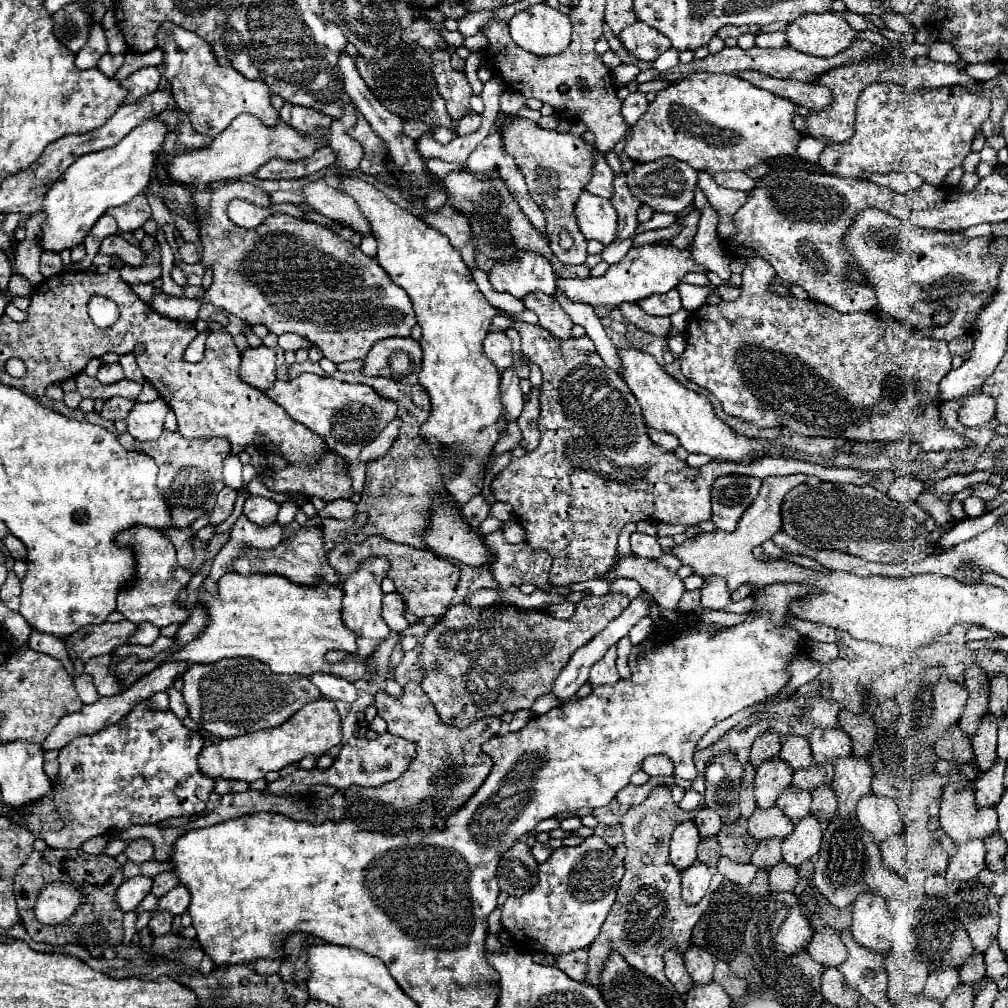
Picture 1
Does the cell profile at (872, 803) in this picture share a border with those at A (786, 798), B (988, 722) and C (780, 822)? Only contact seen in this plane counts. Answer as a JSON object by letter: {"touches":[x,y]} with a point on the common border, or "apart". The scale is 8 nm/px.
{"A":"apart","B":"apart","C":"apart"}

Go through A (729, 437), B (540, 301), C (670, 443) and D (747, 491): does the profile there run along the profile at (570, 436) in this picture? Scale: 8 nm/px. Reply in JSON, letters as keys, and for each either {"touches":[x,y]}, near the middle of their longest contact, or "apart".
{"A":{"touches":[636,400]},"B":{"touches":[552,334]},"C":{"touches":[656,443]},"D":{"touches":[725,476]}}

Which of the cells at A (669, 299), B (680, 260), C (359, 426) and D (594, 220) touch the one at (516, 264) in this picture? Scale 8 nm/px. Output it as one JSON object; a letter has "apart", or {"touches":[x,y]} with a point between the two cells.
{"A":"apart","B":{"touches":[556,285]},"C":"apart","D":"apart"}

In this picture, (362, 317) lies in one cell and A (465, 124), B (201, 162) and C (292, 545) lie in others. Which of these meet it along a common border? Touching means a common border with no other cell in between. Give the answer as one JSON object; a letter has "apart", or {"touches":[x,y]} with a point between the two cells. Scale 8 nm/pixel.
{"A":"apart","B":{"touches":[234,179]},"C":"apart"}

